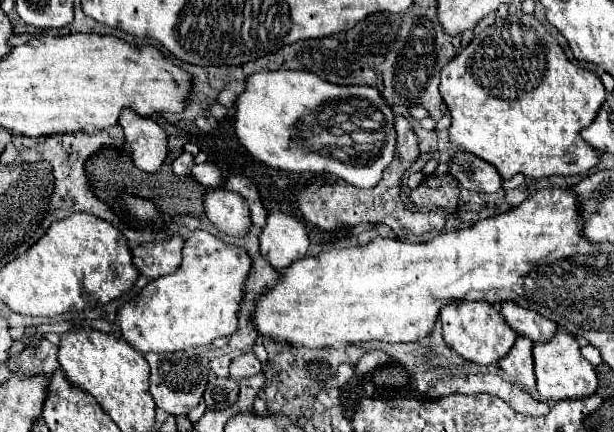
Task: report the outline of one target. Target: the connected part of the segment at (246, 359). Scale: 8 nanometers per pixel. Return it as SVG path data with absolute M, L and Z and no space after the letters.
M245 353L245 355L237 357L237 359L231 363L229 373L231 373L233 379L251 377L251 375L261 373L261 363L259 363L259 359L255 357L255 353Z

